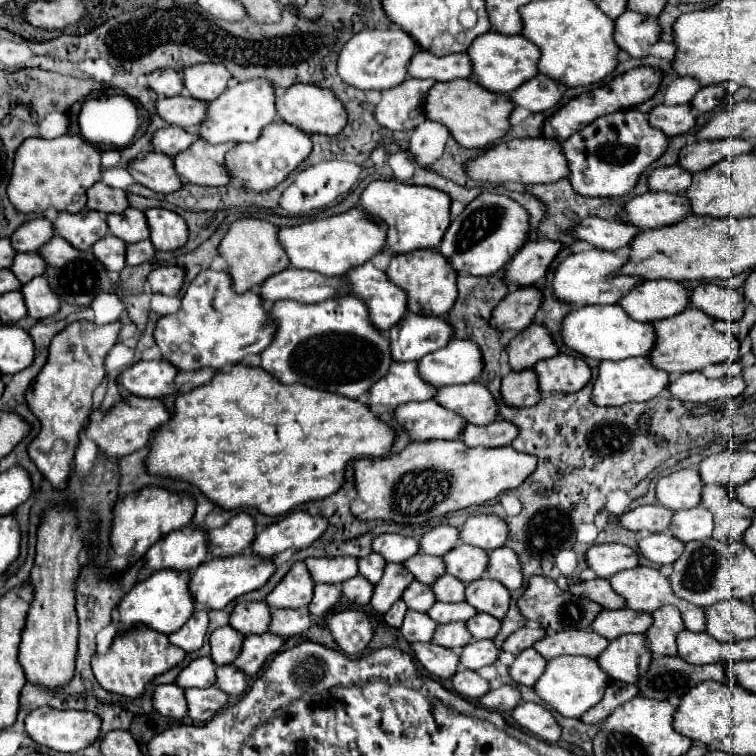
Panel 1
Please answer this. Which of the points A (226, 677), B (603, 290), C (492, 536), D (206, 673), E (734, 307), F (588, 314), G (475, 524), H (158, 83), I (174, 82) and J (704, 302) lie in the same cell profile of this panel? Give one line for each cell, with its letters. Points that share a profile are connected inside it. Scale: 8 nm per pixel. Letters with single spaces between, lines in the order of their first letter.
A
B
C G
D
E J
F
H I

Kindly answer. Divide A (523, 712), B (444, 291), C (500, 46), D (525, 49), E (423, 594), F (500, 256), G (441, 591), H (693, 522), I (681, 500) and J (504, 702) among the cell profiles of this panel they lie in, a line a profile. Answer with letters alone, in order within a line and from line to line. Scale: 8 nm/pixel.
A
B
C D
E
F
G
H
I
J

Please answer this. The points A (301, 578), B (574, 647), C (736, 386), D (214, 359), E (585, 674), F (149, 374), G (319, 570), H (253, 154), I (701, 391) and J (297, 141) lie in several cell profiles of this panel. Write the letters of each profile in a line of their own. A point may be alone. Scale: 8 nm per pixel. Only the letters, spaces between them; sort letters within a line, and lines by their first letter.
A
B
C I
D
E
F
G
H J

